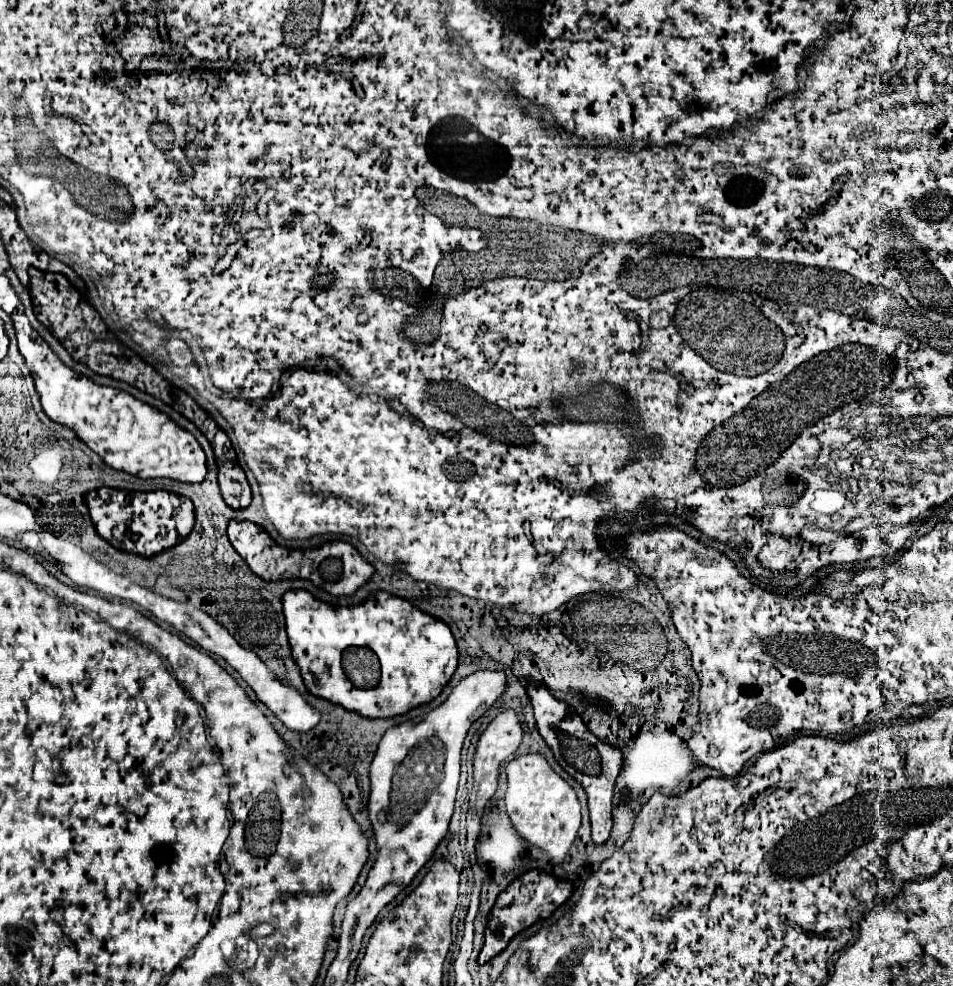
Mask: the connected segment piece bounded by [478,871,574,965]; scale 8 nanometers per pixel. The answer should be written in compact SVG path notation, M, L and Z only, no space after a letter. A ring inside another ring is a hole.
M528 871L524 875L520 875L518 879L514 879L506 891L502 891L492 907L490 919L488 919L488 927L486 927L486 943L480 951L480 965L488 963L492 957L496 957L500 951L506 949L506 945L510 943L510 939L514 939L518 933L522 933L526 927L534 925L540 919L548 919L560 905L564 905L568 901L568 897L572 895L572 883L566 879L558 879L552 877L544 871Z

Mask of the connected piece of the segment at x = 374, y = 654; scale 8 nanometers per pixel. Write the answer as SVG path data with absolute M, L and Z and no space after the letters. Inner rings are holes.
M288 591L284 595L286 633L292 647L292 659L300 667L306 689L320 699L354 711L362 717L396 717L418 705L430 703L442 693L456 671L458 649L450 627L440 619L412 607L408 601L378 591L366 603L354 609L332 607L314 599L308 591Z

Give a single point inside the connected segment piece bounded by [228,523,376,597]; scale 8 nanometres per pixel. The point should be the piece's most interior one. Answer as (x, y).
(336, 567)

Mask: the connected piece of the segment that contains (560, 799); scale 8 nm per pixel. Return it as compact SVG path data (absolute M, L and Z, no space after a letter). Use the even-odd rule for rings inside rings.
M530 753L512 759L506 765L506 775L506 811L514 829L530 845L546 851L554 863L562 863L580 827L580 803L576 799L574 789L558 773L552 771L552 767L540 753Z

